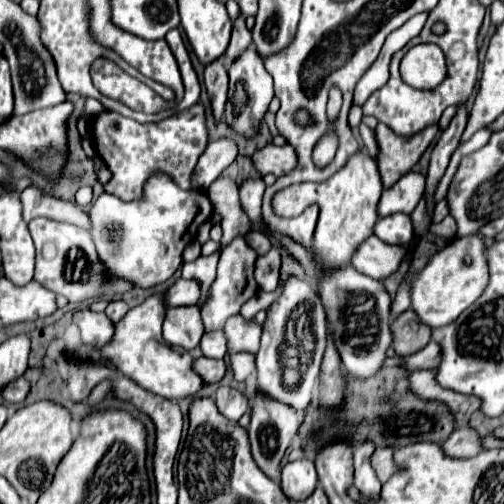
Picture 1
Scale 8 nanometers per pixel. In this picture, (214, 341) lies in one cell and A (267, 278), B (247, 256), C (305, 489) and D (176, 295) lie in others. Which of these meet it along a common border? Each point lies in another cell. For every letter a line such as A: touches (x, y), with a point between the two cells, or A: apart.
A: apart
B: touches (214, 331)
C: apart
D: apart

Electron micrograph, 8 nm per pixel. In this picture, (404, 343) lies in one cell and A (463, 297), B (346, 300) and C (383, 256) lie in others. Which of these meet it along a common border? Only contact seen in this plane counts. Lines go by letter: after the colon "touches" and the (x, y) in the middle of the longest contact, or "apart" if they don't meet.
A: touches (420, 318)
B: touches (392, 332)
C: apart

